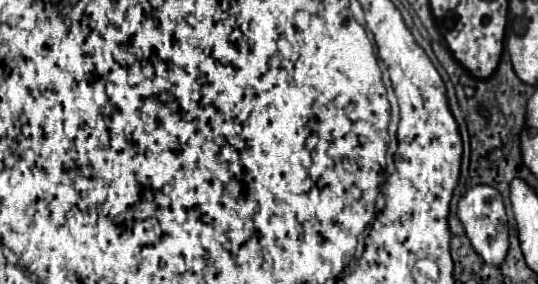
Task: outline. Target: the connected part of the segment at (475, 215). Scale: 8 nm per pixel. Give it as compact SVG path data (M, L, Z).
M475 185L459 199L457 217L463 223L465 233L471 241L473 249L477 251L477 255L485 263L499 267L505 261L507 249L509 249L509 227L507 227L507 215L505 215L505 205L503 205L501 193L491 185Z

